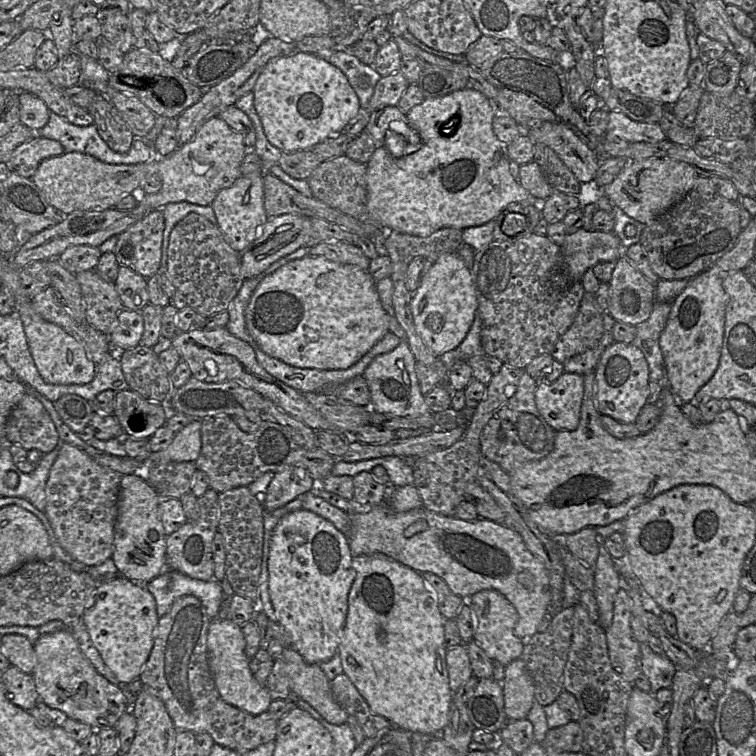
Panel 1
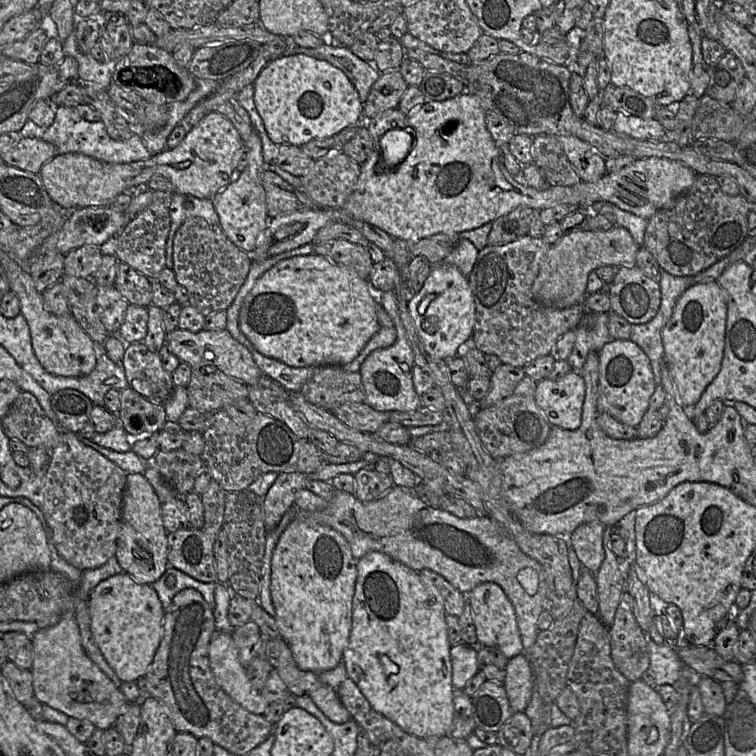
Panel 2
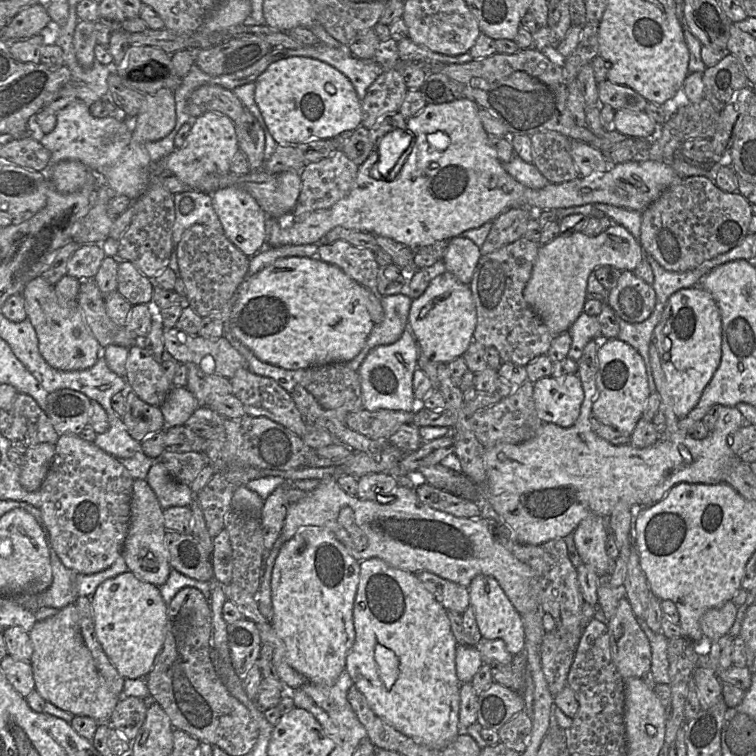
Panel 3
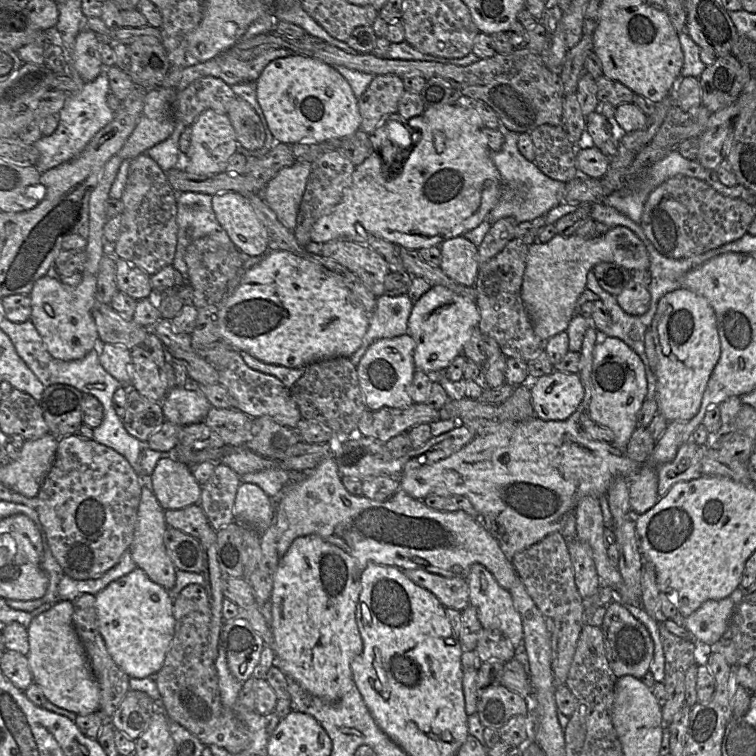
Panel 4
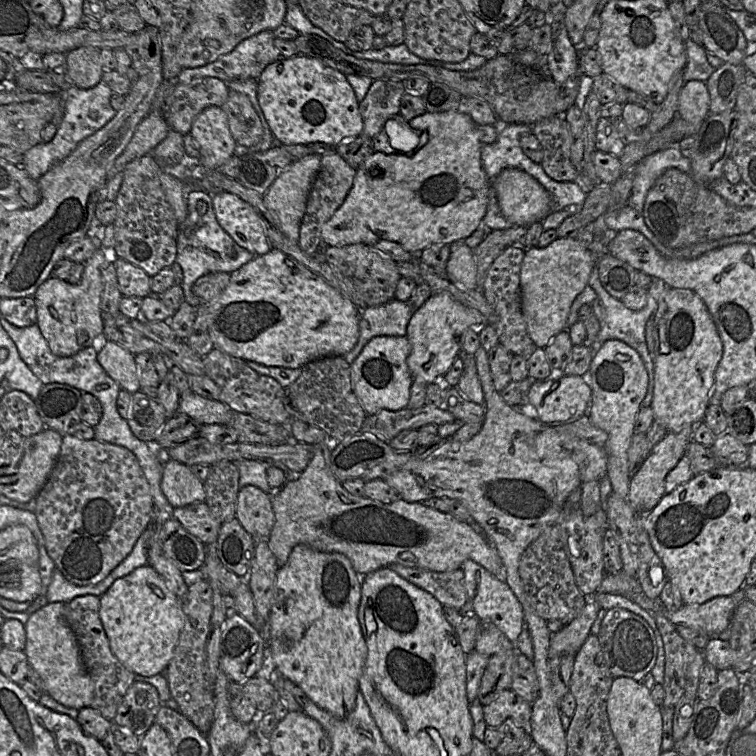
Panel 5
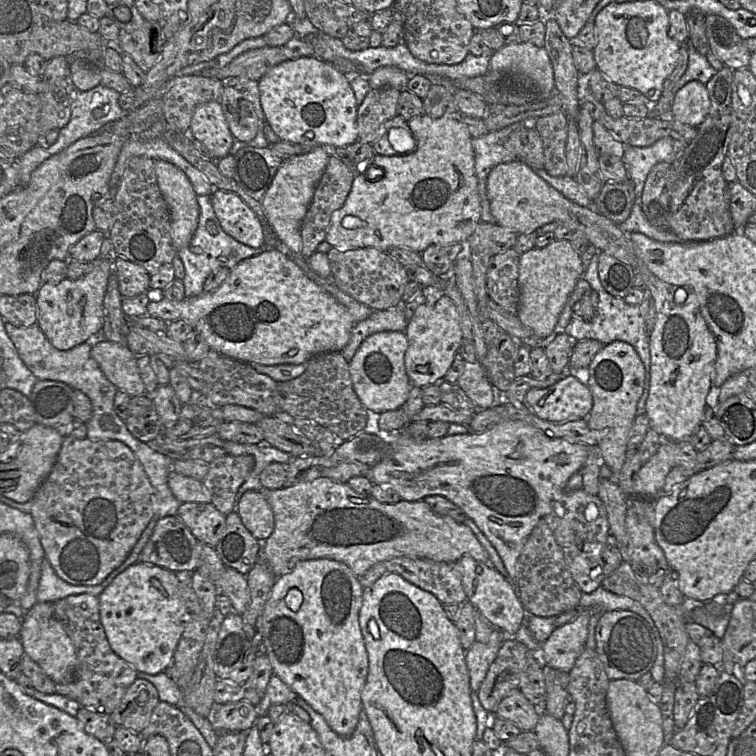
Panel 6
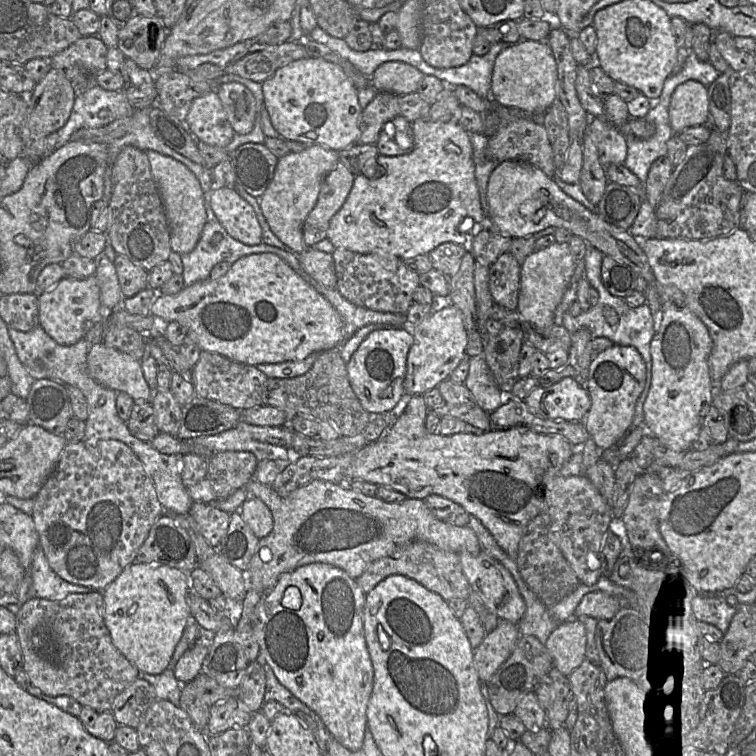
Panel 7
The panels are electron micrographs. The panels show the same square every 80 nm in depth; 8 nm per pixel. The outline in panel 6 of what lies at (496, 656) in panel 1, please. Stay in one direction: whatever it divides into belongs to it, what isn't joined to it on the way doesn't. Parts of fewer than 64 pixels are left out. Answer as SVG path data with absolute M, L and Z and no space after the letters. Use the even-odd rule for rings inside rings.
M462 556L458 560L462 568L462 584L467 600L479 611L494 627L501 630L508 637L513 637L528 617L516 588L510 578L505 578L491 564L477 562L471 556Z

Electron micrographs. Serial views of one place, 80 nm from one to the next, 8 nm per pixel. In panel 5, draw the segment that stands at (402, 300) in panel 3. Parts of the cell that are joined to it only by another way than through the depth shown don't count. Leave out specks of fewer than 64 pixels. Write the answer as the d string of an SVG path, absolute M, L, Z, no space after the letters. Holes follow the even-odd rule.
M397 299L360 309L358 341L343 357L351 365L373 337L405 336L412 315L408 303Z

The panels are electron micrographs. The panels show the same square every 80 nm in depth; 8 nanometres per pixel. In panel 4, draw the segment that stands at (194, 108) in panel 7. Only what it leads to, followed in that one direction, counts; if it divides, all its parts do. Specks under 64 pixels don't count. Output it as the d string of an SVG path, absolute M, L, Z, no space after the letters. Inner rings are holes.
M207 109L190 128L190 146L184 153L188 157L185 172L197 175L225 172L229 159L238 152L238 142L228 115Z

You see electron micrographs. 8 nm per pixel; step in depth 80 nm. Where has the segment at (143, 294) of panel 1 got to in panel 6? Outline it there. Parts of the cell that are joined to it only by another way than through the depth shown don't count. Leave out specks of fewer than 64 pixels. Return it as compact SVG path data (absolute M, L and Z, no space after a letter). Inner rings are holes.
M117 257L114 261L114 272L118 280L119 291L124 298L135 297L147 292L149 288L149 273L141 266Z

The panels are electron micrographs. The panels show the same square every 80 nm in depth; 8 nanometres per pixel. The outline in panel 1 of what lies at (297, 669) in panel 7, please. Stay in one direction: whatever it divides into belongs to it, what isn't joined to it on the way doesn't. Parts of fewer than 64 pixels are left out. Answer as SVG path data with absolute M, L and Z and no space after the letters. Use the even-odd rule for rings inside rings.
M306 509L285 515L273 530L268 557L269 595L277 616L292 640L292 648L310 664L328 661L338 651L348 611L348 594L356 577L346 535L330 521Z

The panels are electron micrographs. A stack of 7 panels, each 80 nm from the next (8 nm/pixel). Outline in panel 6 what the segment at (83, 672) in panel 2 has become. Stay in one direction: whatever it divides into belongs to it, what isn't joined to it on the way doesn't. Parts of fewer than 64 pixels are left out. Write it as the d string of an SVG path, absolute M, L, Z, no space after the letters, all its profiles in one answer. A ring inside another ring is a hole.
M37 602L22 619L19 638L24 653L36 662L56 685L56 694L76 700L75 670L77 656L72 639L64 625L55 617L54 603Z

